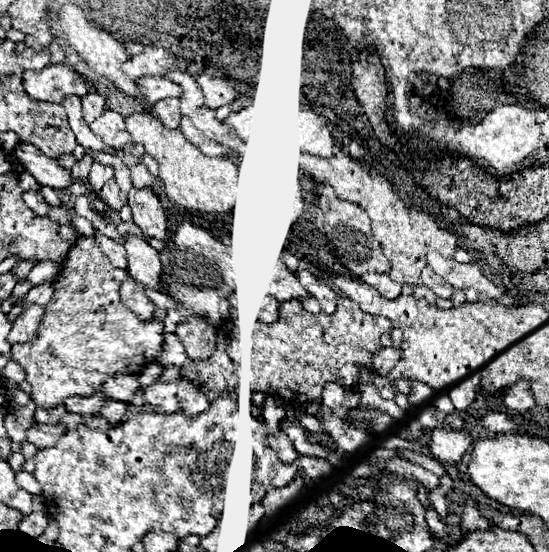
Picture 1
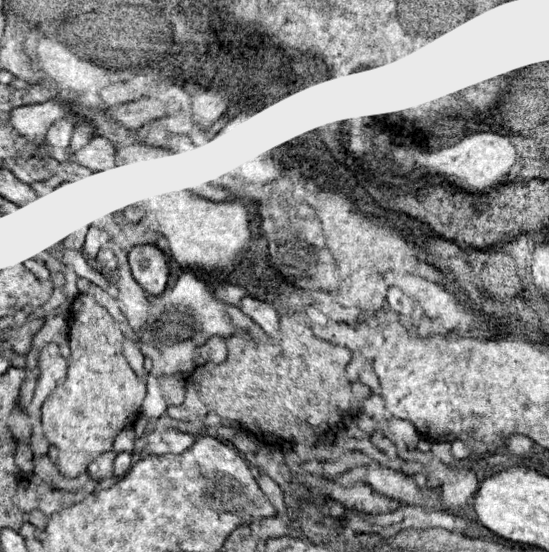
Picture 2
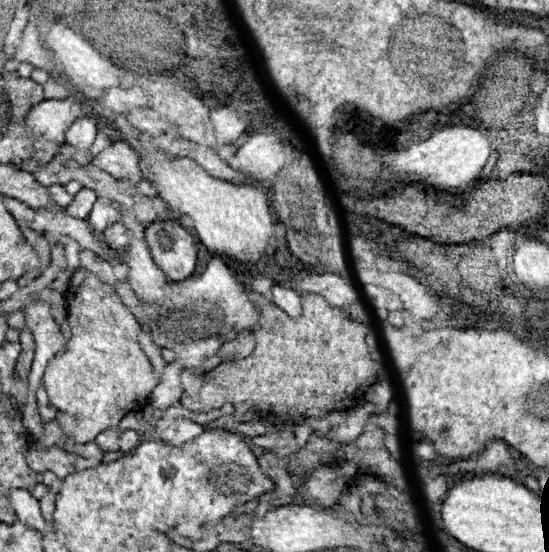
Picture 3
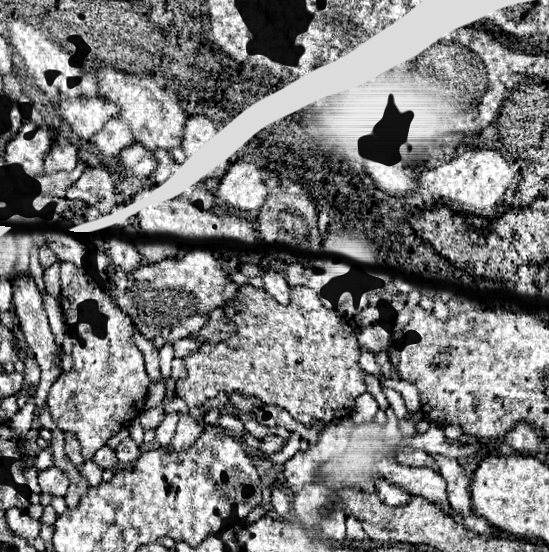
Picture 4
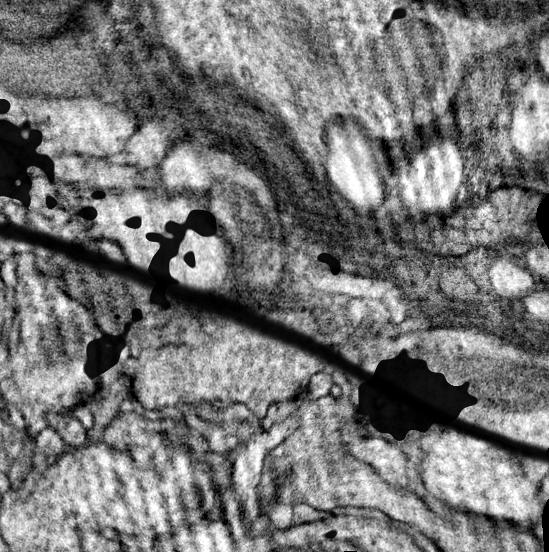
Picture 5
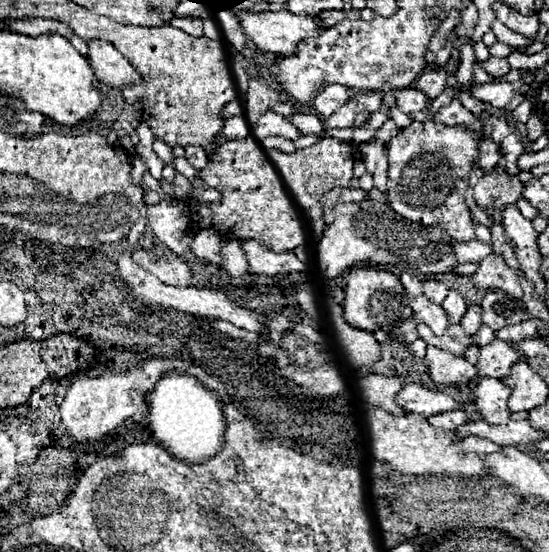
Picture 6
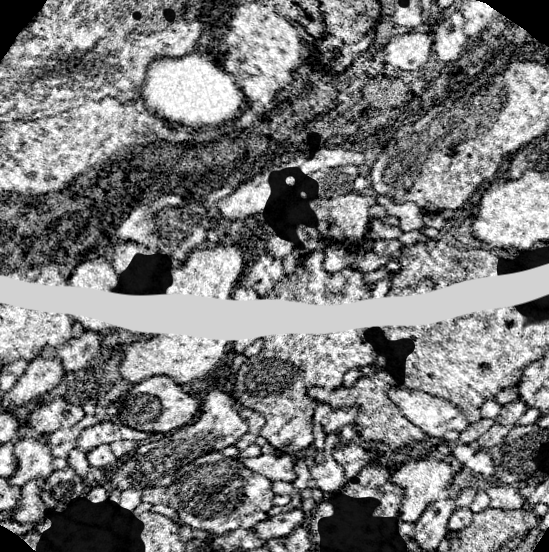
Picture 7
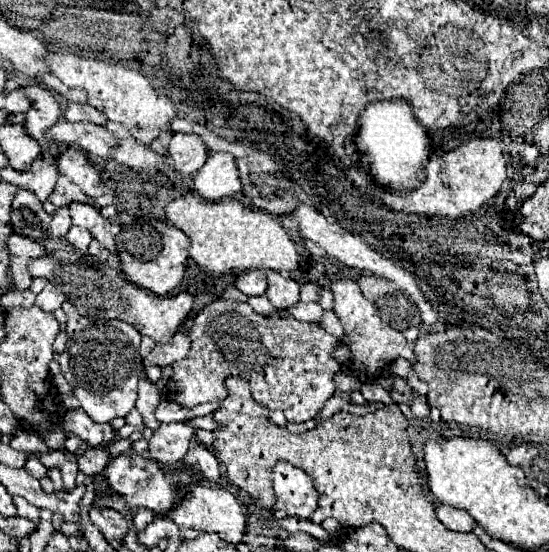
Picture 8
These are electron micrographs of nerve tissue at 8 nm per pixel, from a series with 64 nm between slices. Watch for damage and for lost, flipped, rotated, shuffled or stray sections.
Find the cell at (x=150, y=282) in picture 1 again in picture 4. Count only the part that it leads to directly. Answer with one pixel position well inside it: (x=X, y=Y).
(x=123, y=254)

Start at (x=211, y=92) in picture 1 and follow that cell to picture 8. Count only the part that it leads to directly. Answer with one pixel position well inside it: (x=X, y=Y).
(x=188, y=153)

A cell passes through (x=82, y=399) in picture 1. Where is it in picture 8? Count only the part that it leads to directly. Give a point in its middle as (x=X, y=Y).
(x=92, y=462)

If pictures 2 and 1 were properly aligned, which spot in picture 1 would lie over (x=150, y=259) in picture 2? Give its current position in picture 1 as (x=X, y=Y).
(x=148, y=203)

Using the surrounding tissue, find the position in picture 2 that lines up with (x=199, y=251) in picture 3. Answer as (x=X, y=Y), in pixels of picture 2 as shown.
(x=171, y=268)

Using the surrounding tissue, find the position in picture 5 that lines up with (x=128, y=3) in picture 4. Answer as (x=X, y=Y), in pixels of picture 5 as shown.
(x=71, y=37)

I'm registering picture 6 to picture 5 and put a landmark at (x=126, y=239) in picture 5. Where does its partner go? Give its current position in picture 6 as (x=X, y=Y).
(x=348, y=330)

